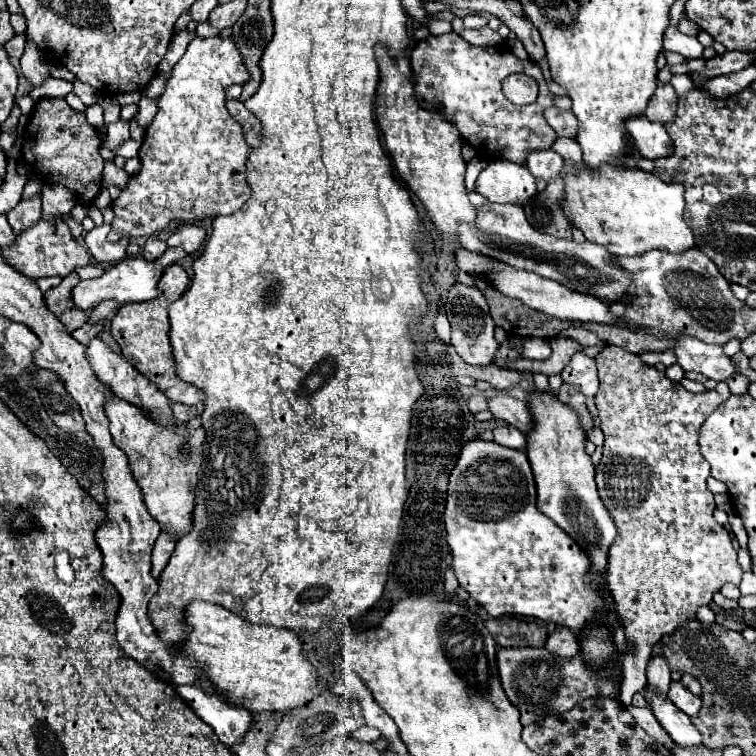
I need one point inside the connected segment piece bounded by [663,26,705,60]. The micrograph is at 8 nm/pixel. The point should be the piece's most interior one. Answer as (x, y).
(675, 41)

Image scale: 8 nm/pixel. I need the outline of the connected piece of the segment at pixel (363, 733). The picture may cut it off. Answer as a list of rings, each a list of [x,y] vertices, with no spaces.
[[[361,726],[361,728],[357,728],[355,732],[351,732],[351,736],[353,736],[355,740],[359,740],[359,742],[375,742],[375,740],[381,736],[381,732],[379,732],[377,728]]]

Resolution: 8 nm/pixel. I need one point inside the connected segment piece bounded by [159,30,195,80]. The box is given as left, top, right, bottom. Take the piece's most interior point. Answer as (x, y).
(180, 41)

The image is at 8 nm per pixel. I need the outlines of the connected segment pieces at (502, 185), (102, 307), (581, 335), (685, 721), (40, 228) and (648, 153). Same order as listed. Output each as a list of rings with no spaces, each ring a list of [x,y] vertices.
[[[491,160],[475,182],[475,192],[485,196],[489,202],[507,202],[525,206],[535,194],[535,176],[515,162],[509,160]]]
[[[108,300],[107,302],[102,302],[98,306],[96,306],[91,313],[89,318],[89,322],[96,323],[101,319],[105,319],[112,312],[116,311],[119,308],[117,302],[113,300]]]
[[[567,328],[567,330],[563,330],[563,334],[577,340],[581,346],[597,346],[597,344],[601,344],[599,336],[585,330],[585,328]]]
[[[655,696],[651,700],[653,706],[653,714],[659,720],[659,724],[669,732],[669,736],[675,740],[675,744],[683,746],[683,748],[695,748],[695,746],[703,746],[701,742],[701,734],[699,730],[691,724],[691,718],[683,712],[679,712],[679,708],[675,708],[671,704],[671,700]]]
[[[59,218],[57,224],[49,224],[45,220],[39,220],[37,226],[21,232],[15,240],[15,246],[11,248],[1,248],[3,258],[19,272],[23,272],[25,276],[37,280],[41,276],[61,276],[65,278],[67,274],[71,274],[77,266],[87,266],[91,262],[91,256],[87,252],[85,246],[81,246],[69,232],[67,224]]]
[[[645,116],[629,118],[627,132],[631,134],[629,138],[643,158],[659,160],[659,158],[671,156],[673,152],[673,144],[671,144],[671,138],[667,136],[667,130],[661,124],[647,120]]]

